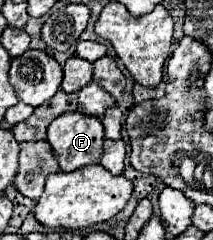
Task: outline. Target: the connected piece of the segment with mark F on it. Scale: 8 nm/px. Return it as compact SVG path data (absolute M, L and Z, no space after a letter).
M78 111L60 115L48 125L46 141L52 145L60 169L76 171L100 161L104 141L102 121Z

